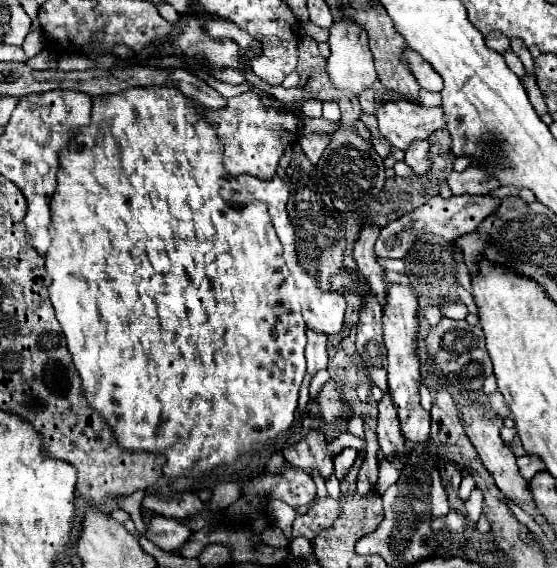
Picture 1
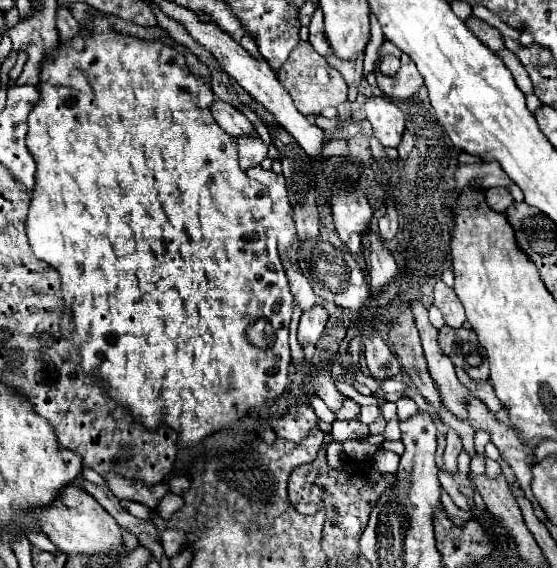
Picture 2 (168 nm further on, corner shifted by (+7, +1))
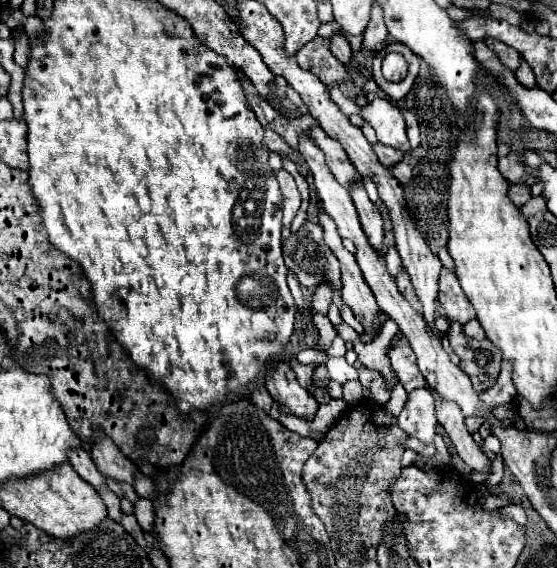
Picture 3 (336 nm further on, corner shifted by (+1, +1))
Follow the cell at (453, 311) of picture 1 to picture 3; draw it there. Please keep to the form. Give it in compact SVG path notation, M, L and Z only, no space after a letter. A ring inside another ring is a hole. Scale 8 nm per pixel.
M445 267L441 269L439 277L439 303L447 311L447 317L451 321L459 321L461 325L465 325L467 321L475 319L475 309L463 295L463 289L459 287L455 273L447 271Z

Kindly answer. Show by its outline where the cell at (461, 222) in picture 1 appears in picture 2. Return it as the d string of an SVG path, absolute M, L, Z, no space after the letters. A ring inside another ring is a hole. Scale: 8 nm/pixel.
M493 187L485 191L485 199L489 207L493 207L495 211L507 211L507 207L513 203L513 197L507 187Z

